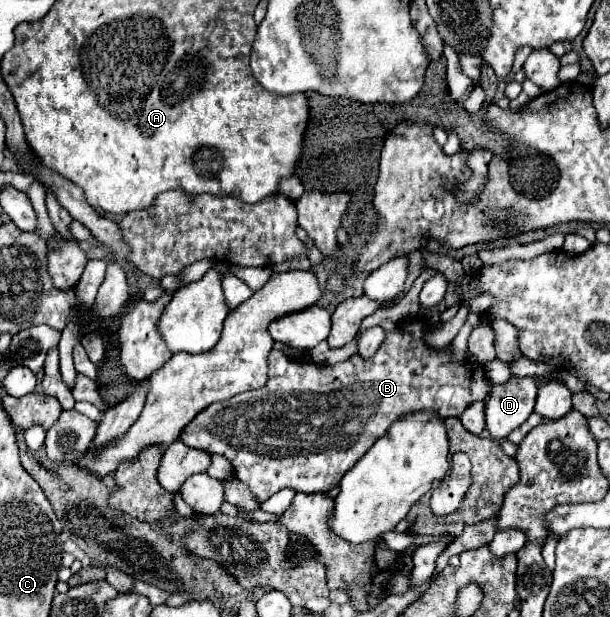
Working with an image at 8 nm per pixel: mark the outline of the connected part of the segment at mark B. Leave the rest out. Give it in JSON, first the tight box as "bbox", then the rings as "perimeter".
{"bbox":[180,317,490,501],"perimeter":[[[414,317],[400,323],[396,331],[386,331],[382,345],[370,359],[352,355],[336,365],[294,361],[286,357],[284,351],[272,349],[268,355],[268,383],[262,389],[210,403],[182,429],[180,439],[188,447],[230,459],[234,475],[244,481],[260,501],[270,499],[282,489],[326,493],[334,489],[344,473],[404,415],[436,411],[440,417],[458,417],[470,403],[486,397],[486,387],[490,385],[484,369],[470,361],[456,361],[450,347],[430,347],[424,341],[426,329],[428,321]]]}

